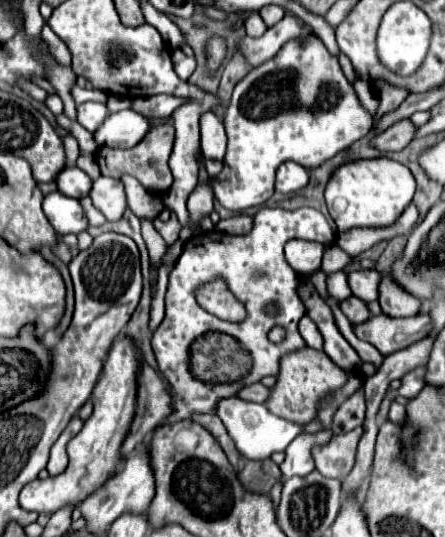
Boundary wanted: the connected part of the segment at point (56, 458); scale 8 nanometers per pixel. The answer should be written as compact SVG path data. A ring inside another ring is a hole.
M74 416L74 418L70 420L70 428L66 428L66 430L60 434L60 438L56 440L56 444L52 446L52 450L50 450L50 462L48 462L48 472L50 472L52 476L64 472L64 468L68 466L66 444L80 432L80 428L82 428L82 420L80 420L78 416Z

